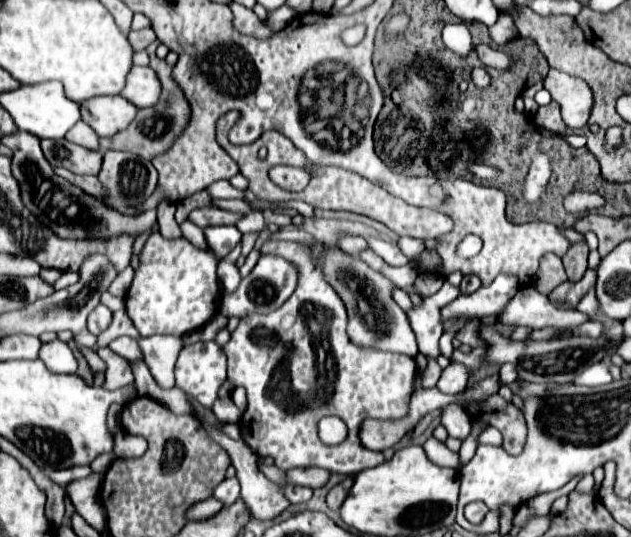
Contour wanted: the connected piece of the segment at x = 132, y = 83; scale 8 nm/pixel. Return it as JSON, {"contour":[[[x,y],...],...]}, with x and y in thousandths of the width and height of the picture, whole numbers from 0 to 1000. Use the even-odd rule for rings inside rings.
{"contour":[[[209,123],[200,142],[200,160],[190,179],[209,190],[216,201],[238,201],[254,182],[254,153],[238,123]]]}

